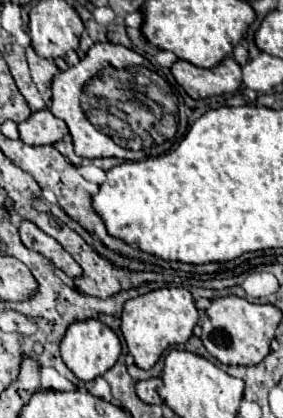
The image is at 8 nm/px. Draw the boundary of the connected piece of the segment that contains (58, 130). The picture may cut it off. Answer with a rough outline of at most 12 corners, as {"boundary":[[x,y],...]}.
{"boundary":[[48,109],[18,125],[28,145],[54,145],[68,135]]}

